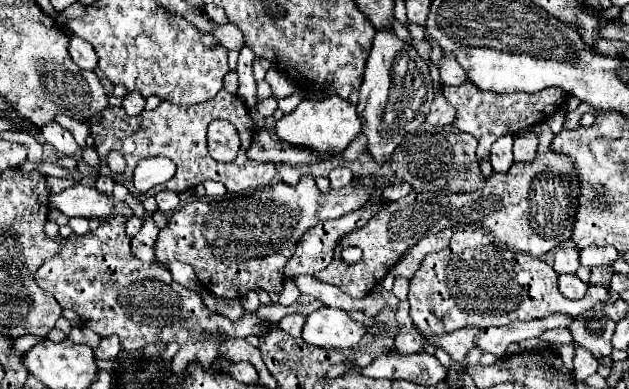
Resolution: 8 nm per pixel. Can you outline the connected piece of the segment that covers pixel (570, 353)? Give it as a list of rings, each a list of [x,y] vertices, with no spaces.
[[[568,343],[568,345],[550,345],[550,347],[558,347],[558,351],[560,351],[560,358],[562,359],[564,365],[568,367],[568,369],[572,369],[572,359],[574,359],[574,353],[576,353],[576,347],[572,345],[572,343]]]

